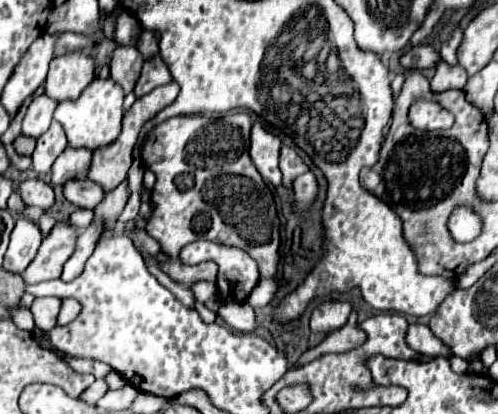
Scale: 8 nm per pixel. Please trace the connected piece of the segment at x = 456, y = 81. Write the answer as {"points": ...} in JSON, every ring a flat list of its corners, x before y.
{"points":[[440,60,438,66,436,66,436,74,434,74,430,84,432,84,434,92,436,90,442,92,442,90,448,90,448,88,462,90,466,80,468,80,468,74,466,74,466,70,462,66,450,66,444,60]]}

